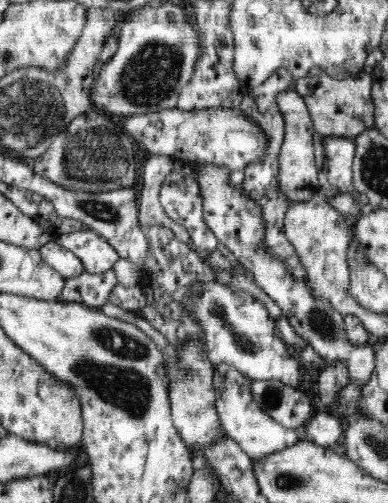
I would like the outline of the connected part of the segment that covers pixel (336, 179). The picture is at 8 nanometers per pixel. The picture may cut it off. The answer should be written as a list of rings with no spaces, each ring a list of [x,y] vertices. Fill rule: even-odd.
[[[323,138],[323,170],[331,185],[338,187],[342,193],[353,193],[353,159],[355,159],[355,143],[349,138]]]

